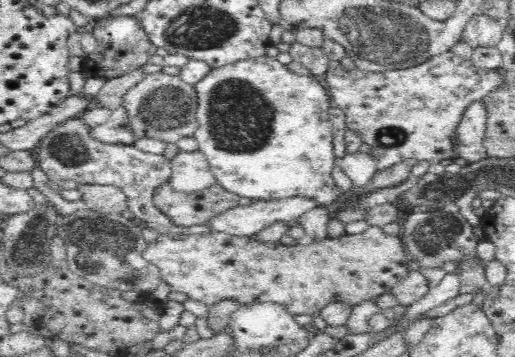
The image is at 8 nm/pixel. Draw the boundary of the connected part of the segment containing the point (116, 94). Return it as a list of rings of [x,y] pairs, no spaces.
[[[138,68],[126,74],[105,79],[104,86],[96,94],[90,96],[93,99],[91,106],[107,108],[113,112],[119,106],[123,106],[124,93],[135,84],[138,84],[144,78],[144,75],[146,73]]]

